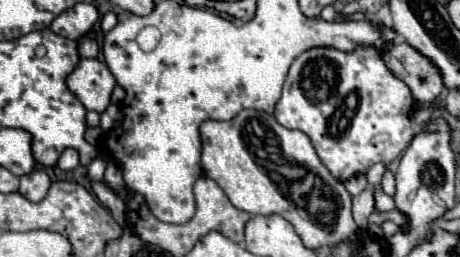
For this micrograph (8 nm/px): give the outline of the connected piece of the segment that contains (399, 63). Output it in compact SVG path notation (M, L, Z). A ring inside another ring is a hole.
M395 43L385 55L385 65L409 85L415 101L435 101L443 91L443 75L423 53L411 49L411 45Z

